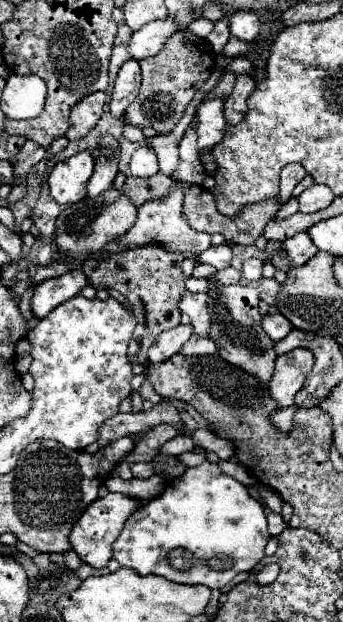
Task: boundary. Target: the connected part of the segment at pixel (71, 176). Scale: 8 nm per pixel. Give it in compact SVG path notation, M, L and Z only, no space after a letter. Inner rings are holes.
M88 151L58 161L48 177L52 199L60 205L72 205L84 199L86 183L92 175L92 169L94 169L94 159Z

